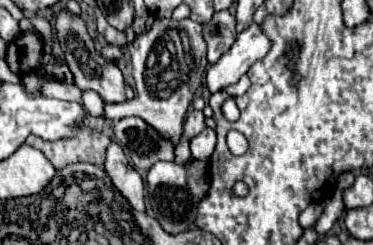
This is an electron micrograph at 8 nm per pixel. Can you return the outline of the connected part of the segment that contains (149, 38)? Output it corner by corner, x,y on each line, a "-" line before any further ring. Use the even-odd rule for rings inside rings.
155,19
153,27
129,45
129,53
133,57
133,79
137,95
135,99
119,105
105,105
105,117
141,117
155,131
159,131
159,135
179,143
183,133
183,117
209,67
205,57
207,43
203,41
203,25
191,19

